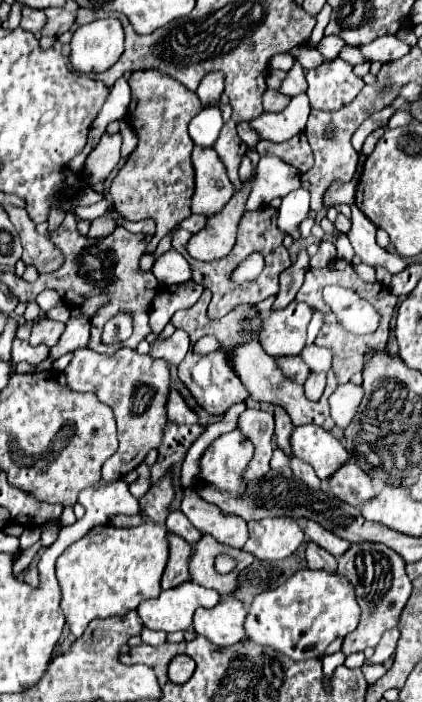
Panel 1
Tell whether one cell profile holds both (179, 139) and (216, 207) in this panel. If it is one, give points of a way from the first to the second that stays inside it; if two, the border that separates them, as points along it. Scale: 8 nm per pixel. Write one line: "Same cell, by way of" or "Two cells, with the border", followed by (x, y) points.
Two cells, with the border (193, 214), (191, 212), (191, 200), (192, 195), (195, 191), (195, 171), (192, 165), (191, 154), (193, 148), (195, 147), (195, 144)

